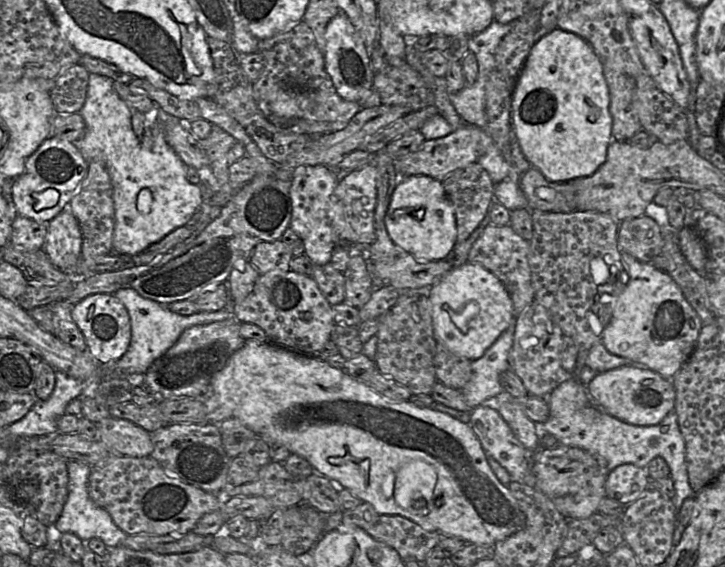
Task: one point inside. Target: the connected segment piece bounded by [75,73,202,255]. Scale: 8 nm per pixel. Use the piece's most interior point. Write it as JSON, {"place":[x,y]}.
{"place":[152,197]}

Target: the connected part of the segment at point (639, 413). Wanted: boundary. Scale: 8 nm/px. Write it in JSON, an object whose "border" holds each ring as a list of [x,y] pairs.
{"border":[[[624,365],[597,373],[587,385],[593,402],[612,417],[637,426],[660,423],[674,410],[675,388],[671,379],[639,365]]]}

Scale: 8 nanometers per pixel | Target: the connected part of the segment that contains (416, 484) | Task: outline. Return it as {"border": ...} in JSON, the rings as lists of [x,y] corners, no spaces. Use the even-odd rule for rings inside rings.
{"border":[[[246,340],[243,346],[230,357],[224,368],[212,379],[210,394],[217,397],[221,403],[232,411],[233,417],[239,419],[263,441],[266,441],[270,447],[271,444],[277,443],[285,446],[291,454],[297,454],[305,458],[312,465],[315,472],[330,480],[338,481],[344,488],[352,491],[362,502],[370,503],[379,514],[400,515],[412,520],[427,531],[435,531],[443,535],[461,538],[467,544],[490,547],[493,547],[498,541],[521,531],[526,525],[526,516],[519,503],[511,495],[508,485],[503,485],[493,473],[487,455],[469,424],[431,408],[419,407],[410,401],[390,400],[377,393],[366,383],[352,378],[345,370],[332,367],[312,355],[296,353],[270,341]],[[419,499],[427,501],[426,508],[415,509],[413,507],[413,503]]]}

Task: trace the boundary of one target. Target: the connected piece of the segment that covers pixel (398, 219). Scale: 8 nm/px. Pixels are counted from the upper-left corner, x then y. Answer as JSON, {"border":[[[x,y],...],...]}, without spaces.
{"border":[[[428,175],[400,178],[391,197],[385,225],[396,247],[421,262],[448,259],[456,245],[457,227],[453,206],[442,182]]]}

